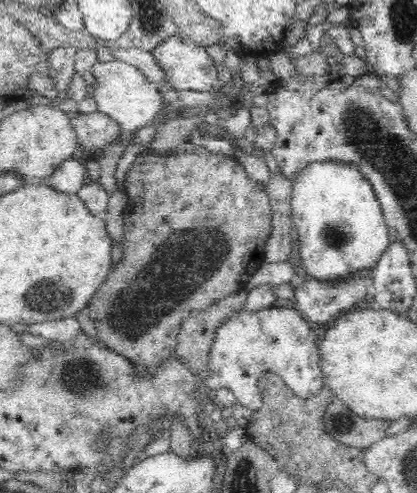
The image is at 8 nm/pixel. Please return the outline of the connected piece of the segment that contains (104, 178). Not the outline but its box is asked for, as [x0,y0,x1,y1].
[99,132,134,194]

